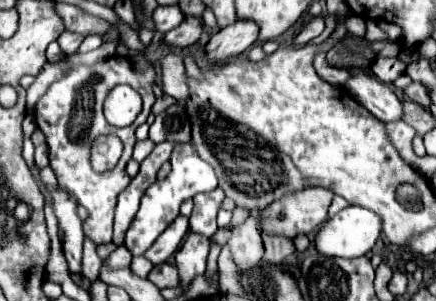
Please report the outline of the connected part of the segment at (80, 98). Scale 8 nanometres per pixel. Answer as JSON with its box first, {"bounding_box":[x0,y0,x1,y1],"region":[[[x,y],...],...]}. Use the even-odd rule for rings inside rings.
{"bounding_box":[35,59,155,245],"region":[[[105,59],[95,65],[79,65],[79,67],[71,69],[63,79],[49,85],[47,93],[39,99],[39,103],[35,107],[35,123],[47,137],[49,161],[57,175],[59,187],[65,187],[67,191],[71,191],[77,197],[79,205],[83,205],[89,211],[89,219],[83,223],[83,227],[85,227],[85,235],[89,235],[97,245],[111,241],[117,195],[131,181],[131,177],[125,173],[125,165],[131,159],[133,145],[137,141],[135,129],[147,121],[151,107],[155,103],[155,95],[151,89],[153,81],[155,81],[155,69],[151,63],[143,73],[137,73],[133,63],[129,63],[125,59]],[[121,83],[131,85],[135,91],[139,91],[139,95],[143,99],[143,109],[129,127],[113,127],[107,123],[107,119],[103,115],[103,101],[105,101],[107,93],[115,85],[121,85]],[[107,133],[113,133],[123,141],[123,145],[125,145],[123,157],[119,159],[119,163],[113,171],[95,173],[89,165],[89,147],[97,135],[107,135]]]}

